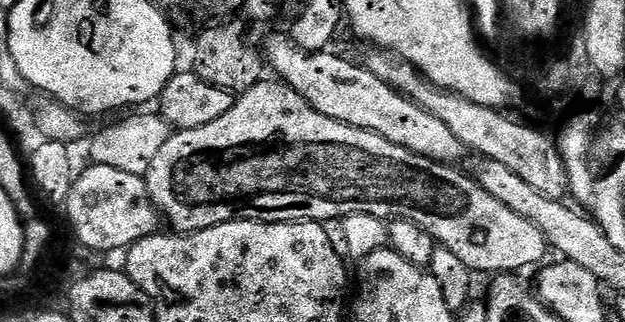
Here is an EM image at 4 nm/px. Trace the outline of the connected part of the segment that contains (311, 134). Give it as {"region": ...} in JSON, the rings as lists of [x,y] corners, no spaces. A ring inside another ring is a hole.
{"region":[[[267,78],[257,86],[250,88],[248,92],[242,93],[236,99],[235,105],[229,110],[225,110],[225,114],[221,114],[221,118],[217,118],[217,122],[209,122],[209,126],[197,126],[193,130],[179,130],[172,134],[157,153],[153,164],[149,166],[145,179],[147,181],[147,194],[156,208],[159,209],[160,217],[165,218],[166,223],[168,220],[175,227],[172,229],[179,234],[200,232],[230,220],[256,220],[262,224],[294,224],[296,220],[328,222],[327,220],[335,219],[338,221],[349,214],[373,214],[388,222],[392,220],[417,222],[417,226],[424,228],[435,239],[438,247],[453,250],[453,254],[457,254],[457,258],[461,258],[461,262],[465,262],[465,266],[475,274],[479,274],[479,272],[515,274],[520,271],[518,268],[533,267],[532,269],[534,269],[536,266],[542,265],[548,259],[546,256],[547,252],[549,253],[549,245],[547,239],[541,234],[541,230],[537,230],[537,226],[533,226],[533,222],[525,222],[525,218],[513,214],[513,210],[509,210],[509,206],[501,206],[501,202],[497,202],[497,198],[493,198],[493,194],[485,194],[485,190],[474,178],[470,175],[462,176],[458,172],[459,170],[458,167],[441,164],[437,160],[430,160],[417,155],[416,152],[405,150],[375,132],[364,128],[354,128],[348,124],[337,122],[333,118],[325,118],[325,114],[313,110],[313,106],[309,106],[309,102],[305,102],[305,98],[301,98],[301,94],[297,94],[297,90],[293,90],[288,84],[282,83],[278,79]]]}

